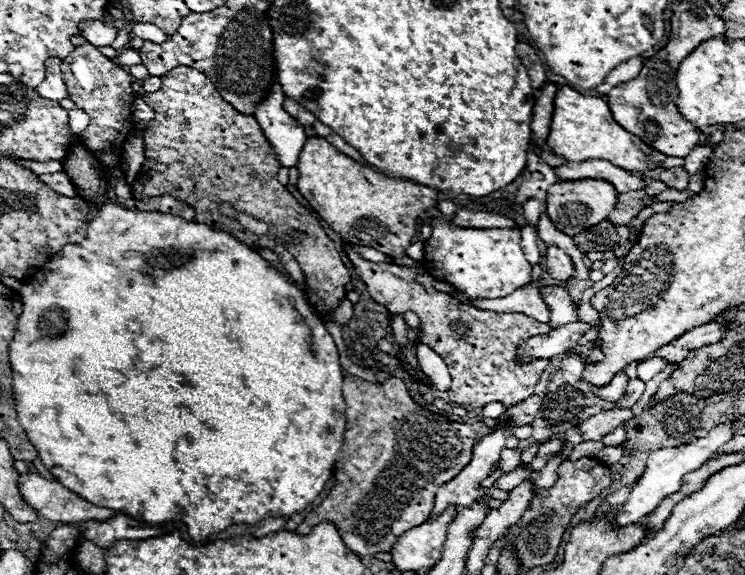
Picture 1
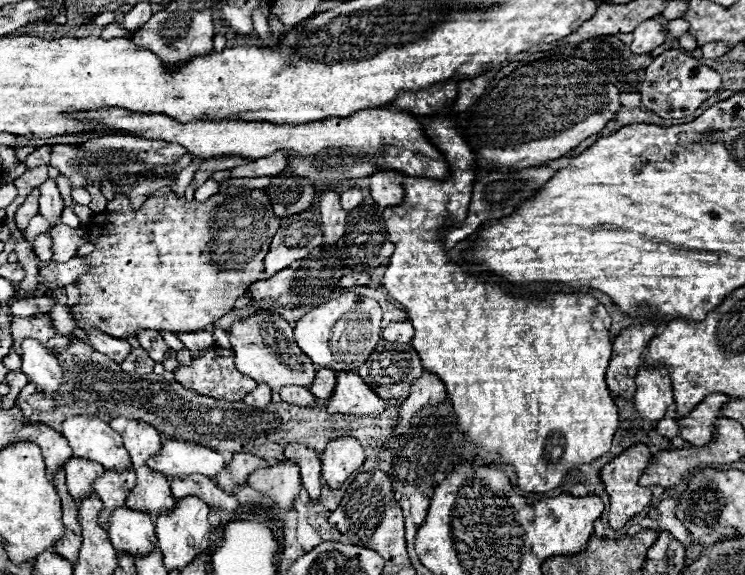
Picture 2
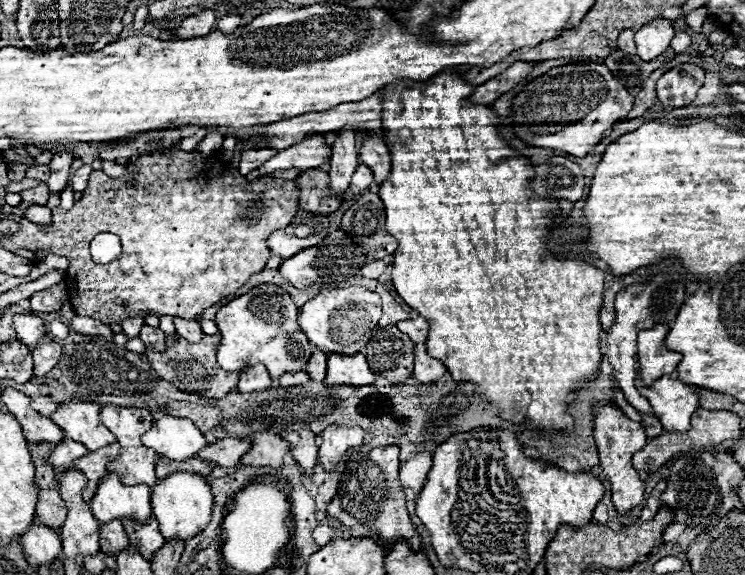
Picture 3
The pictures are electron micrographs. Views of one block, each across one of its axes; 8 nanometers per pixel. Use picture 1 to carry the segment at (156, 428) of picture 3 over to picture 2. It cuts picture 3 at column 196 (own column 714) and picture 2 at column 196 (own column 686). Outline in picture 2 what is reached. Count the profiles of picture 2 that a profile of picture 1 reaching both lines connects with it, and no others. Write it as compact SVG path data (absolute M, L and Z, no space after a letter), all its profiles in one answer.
M166 438L156 456L148 460L152 470L160 470L164 476L188 476L188 474L206 474L214 476L224 468L224 458L220 452L214 452L206 446Z

